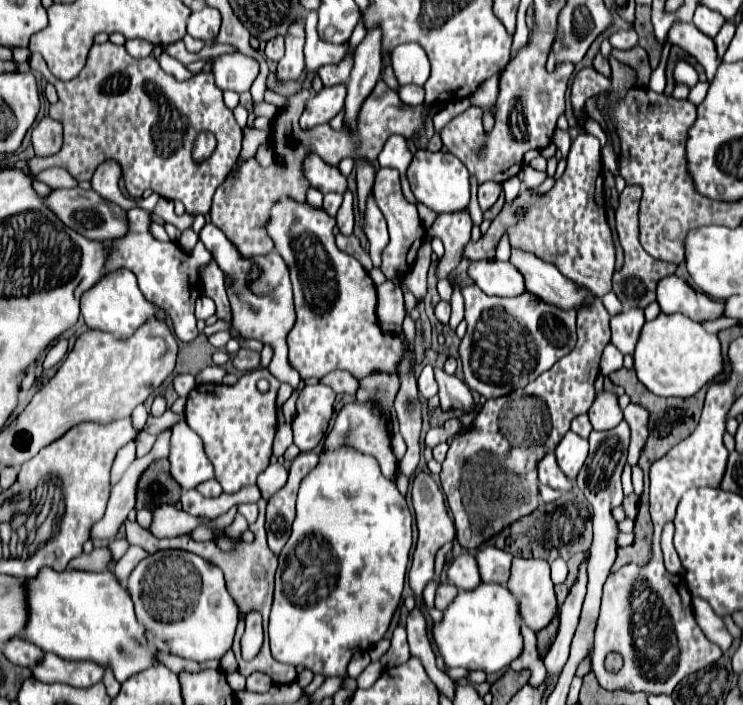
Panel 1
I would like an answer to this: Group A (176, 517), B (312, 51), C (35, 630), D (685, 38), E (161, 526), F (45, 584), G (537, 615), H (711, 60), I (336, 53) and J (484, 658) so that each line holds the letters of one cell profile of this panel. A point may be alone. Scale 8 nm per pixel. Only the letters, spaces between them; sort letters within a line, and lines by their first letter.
A E
B I
C F
D H
G
J

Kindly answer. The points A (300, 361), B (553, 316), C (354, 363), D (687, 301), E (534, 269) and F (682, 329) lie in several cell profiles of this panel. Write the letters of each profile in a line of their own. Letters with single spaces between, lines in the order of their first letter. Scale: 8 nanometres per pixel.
A C
B
D
E
F

